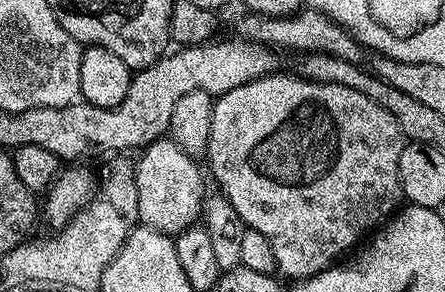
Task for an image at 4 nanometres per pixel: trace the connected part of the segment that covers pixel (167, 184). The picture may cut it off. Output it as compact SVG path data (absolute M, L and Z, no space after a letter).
M171 139L155 140L144 146L143 153L135 163L139 195L138 222L164 235L189 232L202 220L203 202L207 196L197 163Z

